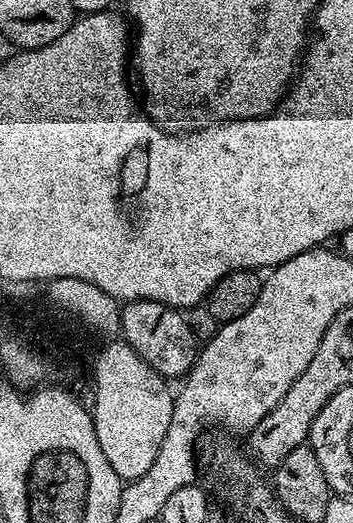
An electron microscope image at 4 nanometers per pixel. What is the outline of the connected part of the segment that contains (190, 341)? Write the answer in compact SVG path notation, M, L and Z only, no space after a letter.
M147 299L129 300L120 311L120 331L130 348L167 381L189 375L200 354L200 342L182 315L185 314L177 307Z

